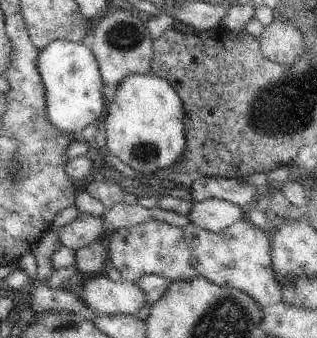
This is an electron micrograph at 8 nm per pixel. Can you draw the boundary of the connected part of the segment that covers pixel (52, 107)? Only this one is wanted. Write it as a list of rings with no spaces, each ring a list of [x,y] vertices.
[[[54,40],[38,50],[36,65],[45,90],[48,119],[58,129],[79,135],[85,126],[106,112],[105,84],[88,42]]]

